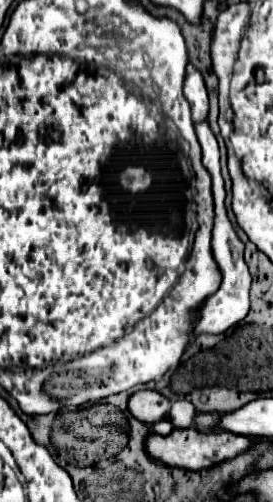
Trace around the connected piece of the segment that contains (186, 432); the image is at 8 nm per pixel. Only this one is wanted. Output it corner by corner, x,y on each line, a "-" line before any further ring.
175,428
169,436
157,436
151,434
151,438
147,438
147,454
151,458
161,460
167,466
177,466
177,468
185,468
185,470
205,470
211,468
219,462
231,460
247,450
253,448
253,440
247,436
237,436
237,434
219,434
219,432
211,432
211,434
203,434
201,430
191,428

